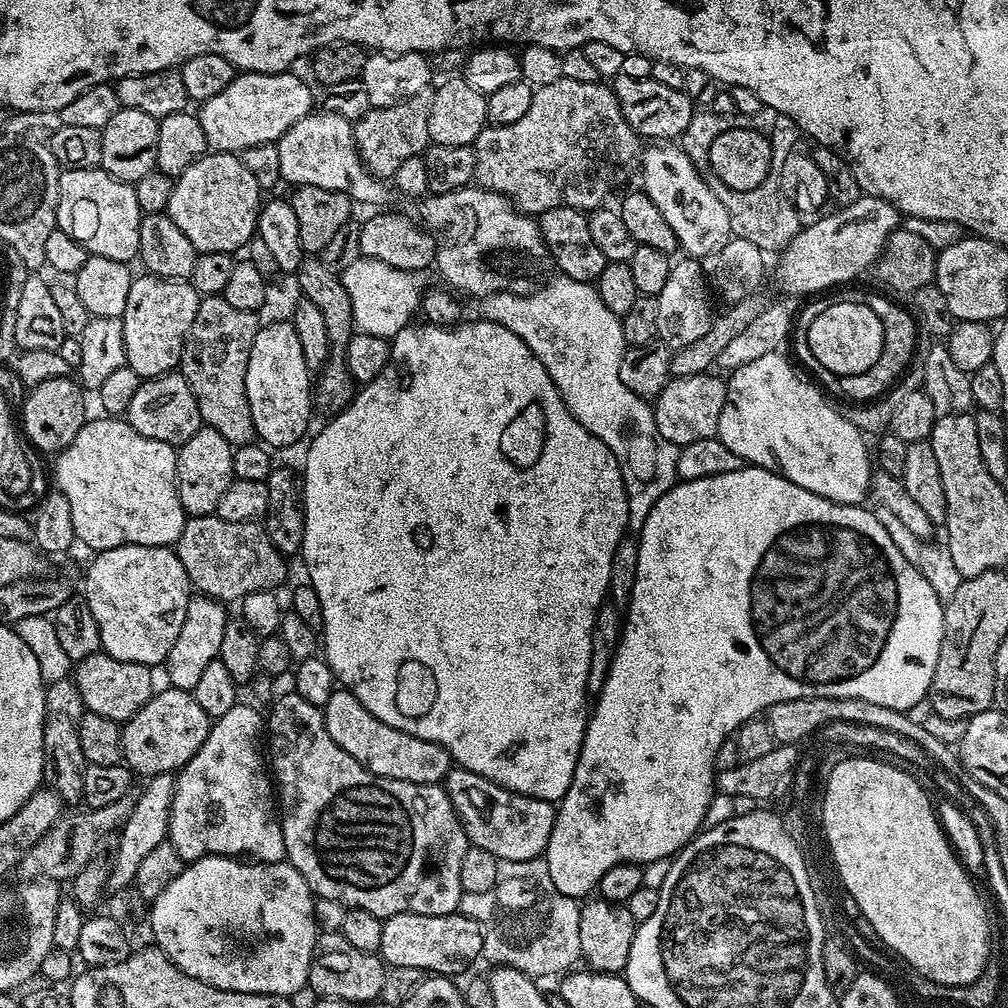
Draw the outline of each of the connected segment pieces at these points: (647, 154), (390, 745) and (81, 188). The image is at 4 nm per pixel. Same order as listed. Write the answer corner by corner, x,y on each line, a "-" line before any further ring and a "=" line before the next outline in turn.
680,146
648,147
642,152
642,188
654,206
662,210
662,218
670,222
670,230
674,230
677,245
681,249
685,248
688,251
685,253
692,258
703,258
722,250
722,246
733,239
730,214
726,214
726,206
718,202
711,183
707,179
703,180
702,172
=
332,691
323,709
330,738
334,738
334,742
338,742
338,746
342,746
342,750
346,750
350,758
354,758
374,774
415,784
440,784
453,767
452,757
442,746
414,734
394,730
394,726
386,726
386,722
374,718
374,714
370,714
370,710
366,710
366,706
358,702
353,692
=
101,167
61,171
56,226
59,231
70,234
70,238
82,245
89,256
112,258
123,264
135,261
140,254
138,230
141,215
135,187
129,181
114,178

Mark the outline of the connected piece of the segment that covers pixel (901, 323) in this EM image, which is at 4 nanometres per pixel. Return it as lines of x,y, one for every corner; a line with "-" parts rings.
868,292
862,296
862,303
870,306
870,310
874,310
874,314
878,314
878,318
882,322
884,337
882,338
882,354
878,354
878,362
874,362
874,366
870,366
870,370
866,370
862,374
839,377
838,384
840,384
841,390
852,402
871,402
879,400
881,396
885,395
913,363
912,355
916,352
916,336
918,337
916,321
913,320
911,311
905,305
903,308
902,305
895,304
894,301
887,300
886,297
879,296
876,292

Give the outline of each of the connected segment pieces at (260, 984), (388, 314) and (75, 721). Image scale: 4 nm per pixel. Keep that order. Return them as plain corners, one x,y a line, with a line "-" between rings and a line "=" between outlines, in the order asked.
203,856
202,859
191,861
185,866
182,874
178,874
178,878
174,878
174,882
170,882
170,886
166,886
166,890
160,897
151,901
150,918
152,914
152,932
156,935
155,943
183,972
190,974
190,978
198,978
218,990
290,997
296,990
302,990
303,987
308,986
308,975
312,966
312,957
316,955
318,939
318,931
316,932
317,901
314,899
313,890
306,882
306,878
302,878
299,870
293,868
291,864
287,862
276,864
248,862
250,864
243,864
244,862
243,859
231,856
=
361,256
351,266
346,266
344,272
348,276
345,288
356,288
356,305
352,307
352,314
364,314
360,332
367,328
397,328
401,331
413,323
412,315
421,311
421,300
426,291
425,277
421,273
398,270
369,256
=
73,679
52,683
45,687
43,722
43,772
44,780
56,791
63,803
83,801
82,787
87,764
79,745
78,726
86,709

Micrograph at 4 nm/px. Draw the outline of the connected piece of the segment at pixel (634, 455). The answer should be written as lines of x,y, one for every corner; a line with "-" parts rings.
563,274
557,280
549,279
547,283
527,296
516,296
512,292
499,292
496,296
483,297
483,319
493,320
496,324
514,330
526,346
546,366
554,386
564,399
564,404
572,411
572,417
590,434
594,434
614,454
622,470
624,489
628,495
628,528
638,534
650,514
650,510
666,493
671,492
677,483
676,467
680,448
671,444
662,434
658,434
656,414
653,405
640,396
635,396
626,386
622,386
620,363
624,357
625,342
620,325
620,317
606,310
606,302
597,294
592,284
583,284

